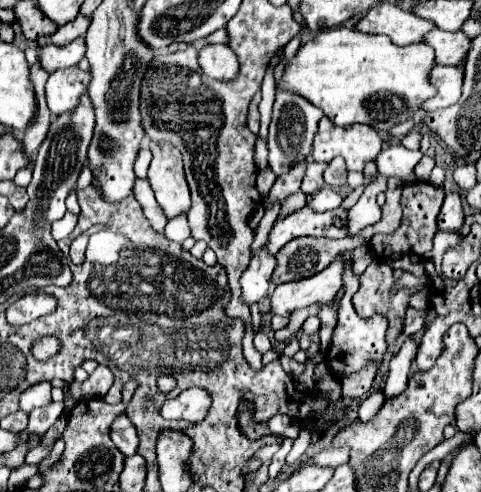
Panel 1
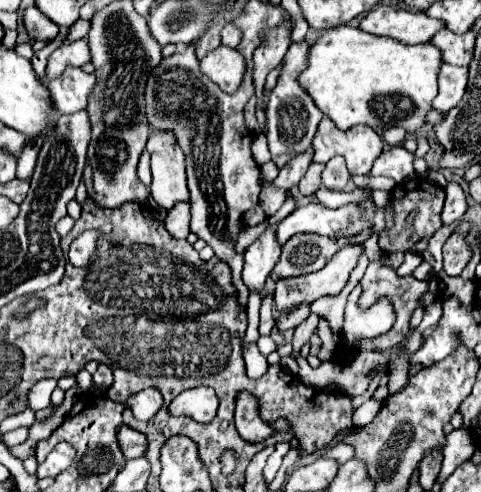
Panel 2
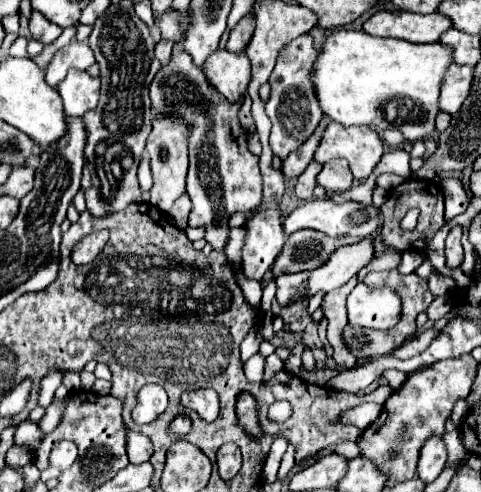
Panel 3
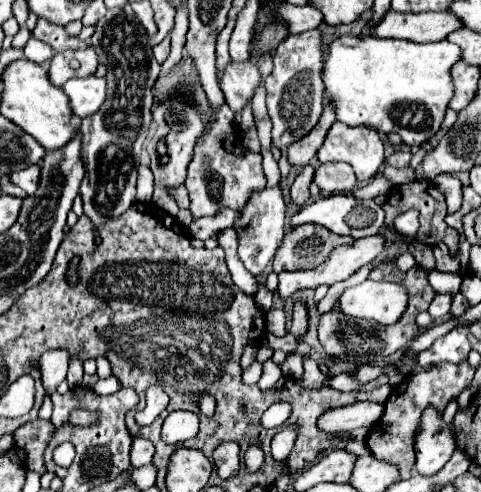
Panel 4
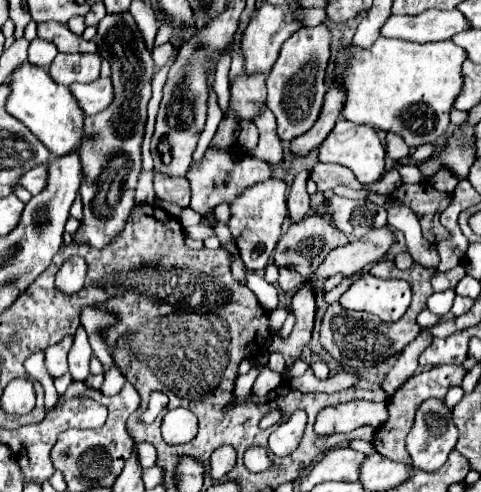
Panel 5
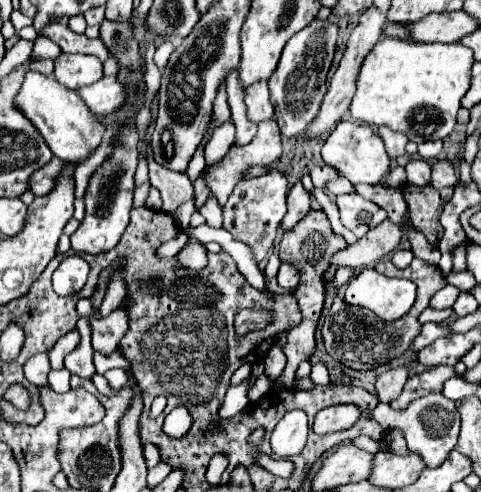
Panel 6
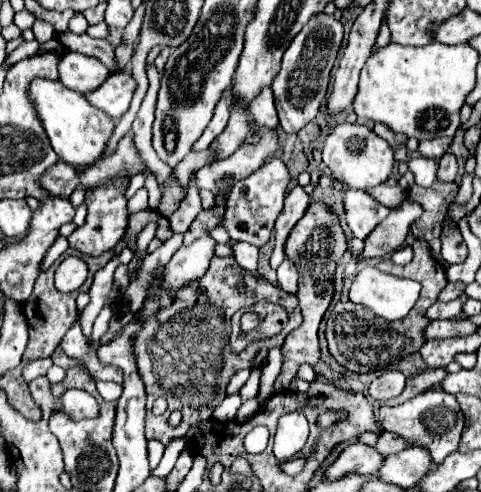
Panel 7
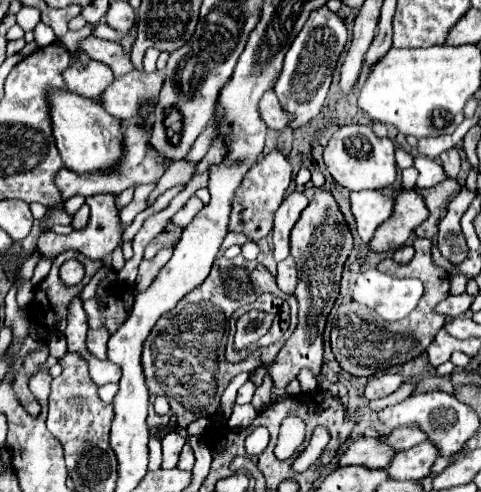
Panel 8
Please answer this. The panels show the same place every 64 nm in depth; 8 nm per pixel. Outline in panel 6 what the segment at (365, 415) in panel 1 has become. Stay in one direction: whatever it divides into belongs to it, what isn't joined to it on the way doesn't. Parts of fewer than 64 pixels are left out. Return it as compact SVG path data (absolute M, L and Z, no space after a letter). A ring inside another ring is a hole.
M428 394L424 398L418 398L404 412L400 412L400 410L394 412L394 408L390 408L390 404L380 402L372 410L370 416L382 428L400 428L404 432L408 450L412 454L422 456L422 460L428 468L438 468L448 458L448 454L454 450L454 446L458 442L460 416L458 416L458 410L456 410L454 402L444 398L442 394ZM356 404L330 406L330 408L324 408L316 414L312 430L316 434L330 434L330 432L348 430L358 422L360 416L362 416L362 410Z

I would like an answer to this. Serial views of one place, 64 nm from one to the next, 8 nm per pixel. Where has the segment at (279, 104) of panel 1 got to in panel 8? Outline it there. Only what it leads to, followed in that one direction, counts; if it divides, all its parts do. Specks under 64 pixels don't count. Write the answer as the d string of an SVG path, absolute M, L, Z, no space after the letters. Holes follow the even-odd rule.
M322 6L310 14L308 22L292 42L284 58L284 68L274 84L274 92L278 96L280 106L292 118L288 124L290 128L300 128L308 124L320 112L332 82L332 70L338 64L338 56L344 50L346 40L348 40L348 30L344 22L338 18L338 14Z

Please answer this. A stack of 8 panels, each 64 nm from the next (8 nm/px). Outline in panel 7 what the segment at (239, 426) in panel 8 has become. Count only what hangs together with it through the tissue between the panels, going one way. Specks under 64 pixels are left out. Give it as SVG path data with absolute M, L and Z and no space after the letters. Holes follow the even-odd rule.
M252 398L252 400L246 400L244 404L242 404L242 408L238 410L238 414L236 414L236 420L238 422L244 422L244 420L248 420L256 410L260 408L260 402L256 400L256 398Z

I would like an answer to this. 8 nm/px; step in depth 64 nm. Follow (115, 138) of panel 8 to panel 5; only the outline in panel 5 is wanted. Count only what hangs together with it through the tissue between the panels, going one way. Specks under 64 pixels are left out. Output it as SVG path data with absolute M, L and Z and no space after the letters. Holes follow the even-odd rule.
M24 62L22 68L16 68L16 72L12 72L8 78L8 84L12 92L6 100L6 110L10 116L16 116L16 120L20 120L36 138L40 138L54 156L64 156L80 148L84 140L84 114L66 86L56 84L44 68L30 62Z

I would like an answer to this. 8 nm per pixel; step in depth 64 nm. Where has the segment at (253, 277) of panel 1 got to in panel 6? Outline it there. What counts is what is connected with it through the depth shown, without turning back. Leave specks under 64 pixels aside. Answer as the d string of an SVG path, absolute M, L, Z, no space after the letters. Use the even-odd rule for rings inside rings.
M270 170L260 178L238 182L238 186L234 188L224 206L224 228L236 240L244 242L252 250L256 262L262 262L274 246L276 232L286 212L286 190L288 190L286 176L278 170Z

